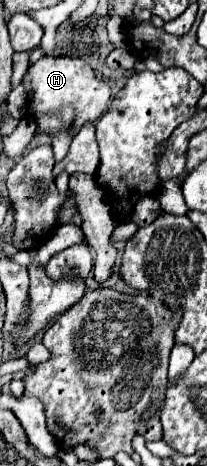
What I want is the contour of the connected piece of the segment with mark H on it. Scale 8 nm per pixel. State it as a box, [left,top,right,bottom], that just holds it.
[24,55,110,135]

